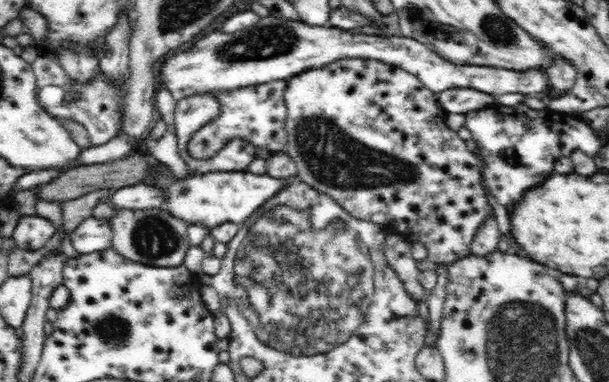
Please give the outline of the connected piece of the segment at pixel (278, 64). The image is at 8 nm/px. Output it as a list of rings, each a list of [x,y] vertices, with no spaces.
[[[267,16],[253,27],[241,32],[241,36],[227,36],[221,32],[199,38],[193,48],[179,52],[165,59],[159,67],[165,90],[171,92],[175,101],[187,96],[209,94],[266,84],[277,80],[289,80],[303,72],[323,68],[341,59],[378,60],[390,66],[402,68],[417,77],[433,93],[453,88],[473,88],[491,96],[499,94],[525,94],[534,96],[537,92],[549,93],[549,79],[546,70],[531,68],[526,72],[477,66],[475,64],[453,64],[437,55],[431,47],[420,41],[403,37],[367,36],[335,27],[319,27],[302,21],[285,20]]]

